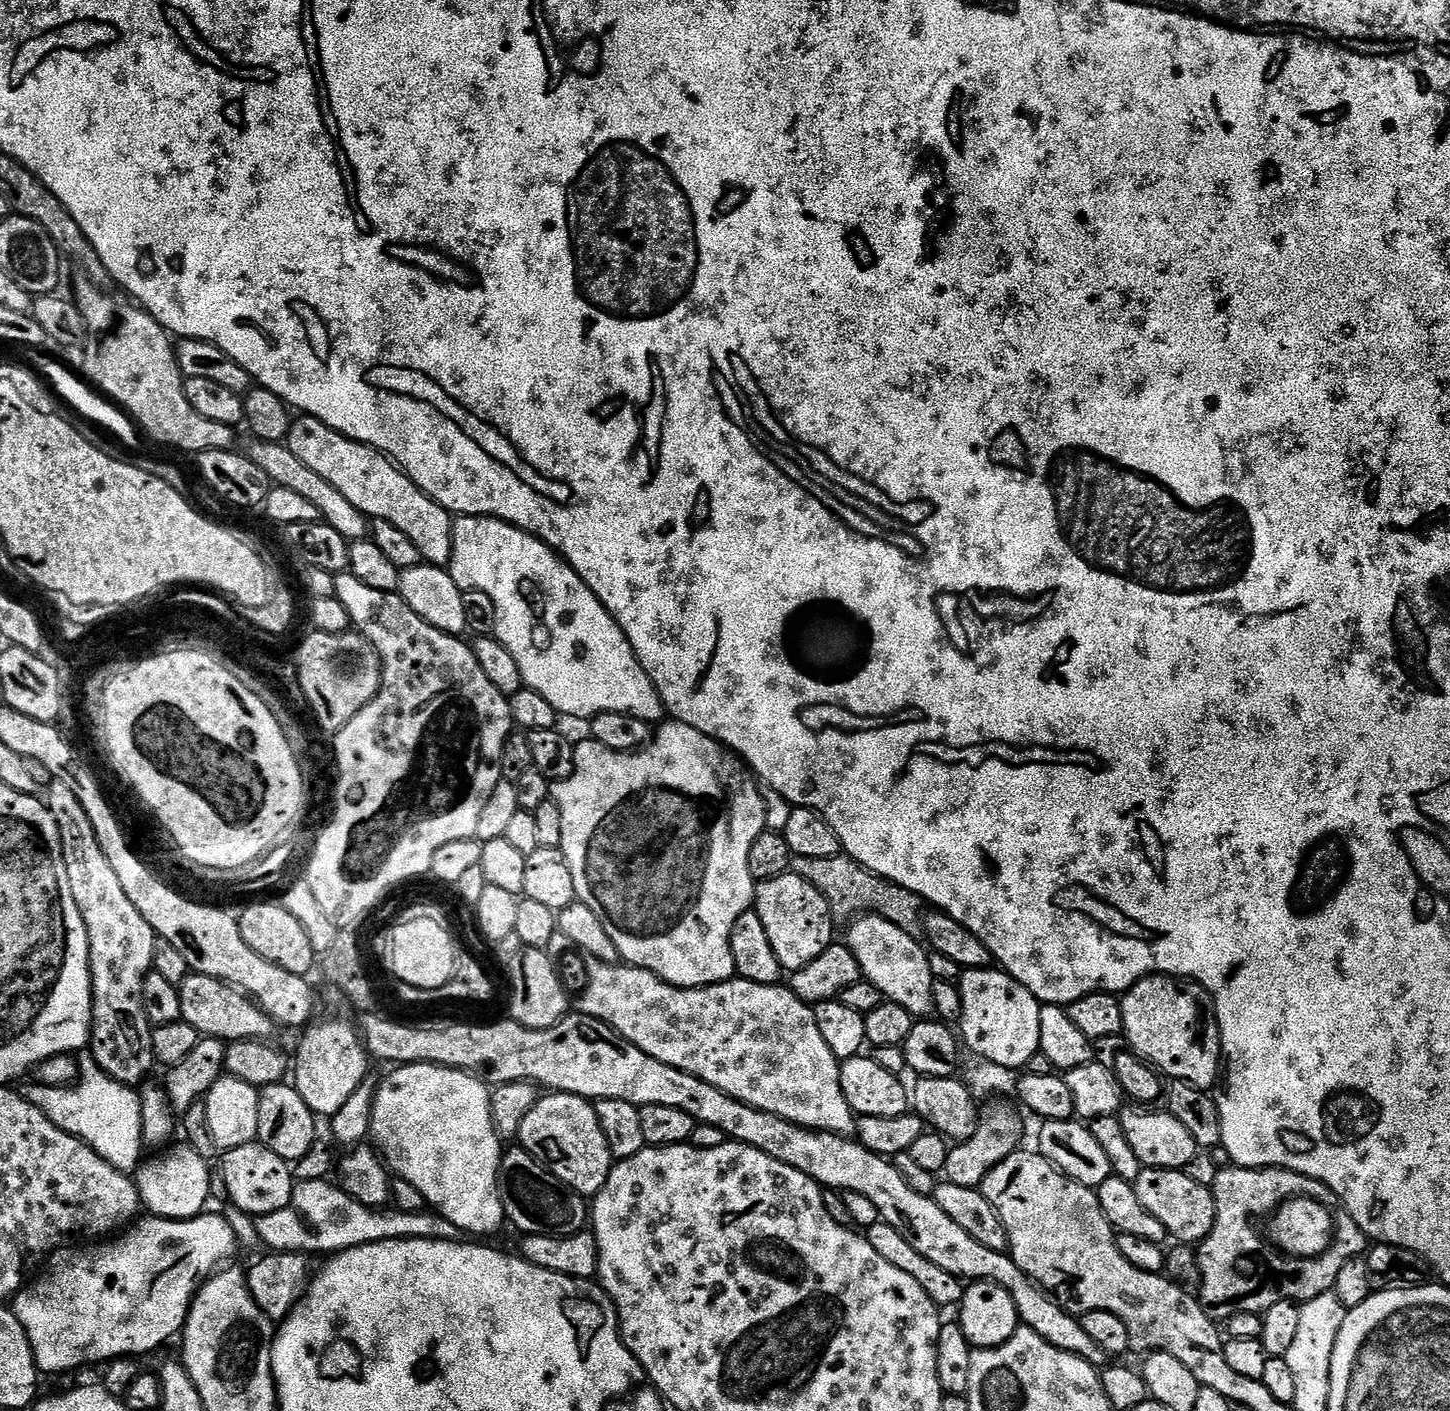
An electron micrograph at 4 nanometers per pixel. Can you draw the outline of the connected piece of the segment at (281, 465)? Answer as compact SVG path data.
M253 439L251 443L252 445L246 448L247 456L261 470L266 470L266 474L270 477L275 487L295 490L302 498L307 498L313 506L318 506L321 521L334 526L334 530L338 530L338 534L342 534L342 538L355 542L363 541L369 535L369 517L365 516L363 512L359 512L343 494L338 494L338 490L334 490L334 486L330 486L330 482L326 482L326 478L322 478L317 472L310 470L310 466L306 466L306 462L301 462L288 449L287 443L266 442L258 439Z

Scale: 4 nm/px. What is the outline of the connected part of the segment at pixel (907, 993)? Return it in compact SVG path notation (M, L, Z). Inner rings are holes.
M865 914L853 921L846 937L848 949L858 958L863 979L882 990L885 1001L902 1006L913 1018L928 1018L932 1010L932 971L925 945L913 933L886 922L881 916Z

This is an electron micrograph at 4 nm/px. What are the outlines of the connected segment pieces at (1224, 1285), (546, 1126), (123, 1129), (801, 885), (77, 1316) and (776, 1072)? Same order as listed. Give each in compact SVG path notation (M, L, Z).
M1221 1168L1218 1178L1214 1178L1214 1186L1211 1188L1214 1194L1214 1206L1216 1207L1216 1221L1214 1230L1202 1243L1198 1245L1196 1262L1198 1265L1198 1280L1200 1292L1198 1299L1204 1308L1204 1313L1217 1322L1226 1322L1234 1314L1250 1314L1251 1312L1264 1313L1274 1302L1279 1300L1291 1300L1303 1302L1309 1295L1317 1290L1331 1292L1338 1282L1338 1274L1346 1262L1363 1257L1370 1247L1368 1235L1354 1222L1350 1213L1341 1211L1335 1217L1334 1247L1316 1257L1300 1259L1296 1256L1285 1255L1279 1248L1273 1246L1265 1237L1260 1237L1252 1229L1248 1219L1259 1212L1272 1214L1276 1209L1291 1197L1301 1194L1320 1194L1325 1191L1325 1186L1320 1180L1309 1176L1303 1176L1297 1172L1291 1172L1285 1168Z
M568 1092L541 1095L530 1110L530 1114L522 1118L518 1144L540 1163L545 1164L558 1178L562 1178L566 1186L570 1186L578 1195L585 1198L595 1198L602 1190L602 1186L606 1186L606 1178L612 1172L614 1157L606 1140L606 1134L602 1132L595 1103L582 1096L572 1096Z
M90 1054L81 1055L78 1063L80 1078L75 1084L59 1088L32 1082L28 1089L23 1089L22 1094L31 1104L38 1106L38 1110L42 1110L42 1114L46 1114L54 1126L86 1142L103 1160L110 1162L110 1166L120 1172L135 1173L142 1160L142 1106L139 1091L106 1074L106 1070L102 1070Z
M789 874L759 881L754 910L758 918L762 918L762 926L770 937L770 946L774 946L774 954L778 954L781 969L789 973L814 962L814 958L818 958L818 954L822 954L822 950L826 950L833 943L834 921L826 898L801 876Z
M208 1215L194 1216L191 1220L140 1218L123 1234L97 1243L96 1249L92 1246L57 1248L35 1277L36 1285L34 1280L31 1286L21 1288L10 1304L32 1343L37 1369L41 1373L68 1372L83 1364L95 1366L100 1361L144 1358L147 1352L162 1347L171 1336L179 1337L188 1320L192 1299L204 1281L228 1262L223 1260L230 1259L236 1252L235 1230L222 1217Z
M589 952L583 953L582 959L588 981L580 996L579 1015L606 1022L638 1050L650 1054L650 1058L697 1076L738 1102L778 1114L778 1118L786 1118L799 1128L833 1132L845 1138L856 1132L857 1117L846 1102L846 1094L842 1094L841 1061L822 1039L815 1011L799 1000L791 987L733 978L705 988L675 988L650 970L607 964Z

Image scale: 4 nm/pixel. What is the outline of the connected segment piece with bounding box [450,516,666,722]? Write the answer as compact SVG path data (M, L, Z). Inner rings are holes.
M456 516L452 525L452 558L450 561L450 571L454 582L461 592L481 592L490 594L494 598L494 607L498 610L498 626L496 627L496 639L514 654L514 662L518 662L518 670L522 670L522 678L527 687L533 688L550 706L554 706L561 717L564 716L585 716L591 718L603 712L625 712L631 716L637 716L649 722L660 722L665 719L666 709L660 701L658 690L650 682L646 670L638 662L626 634L618 626L618 622L602 606L600 599L582 582L582 578L575 572L568 561L563 556L552 551L547 544L544 544L536 536L531 536L529 532L523 532L520 528L515 528L512 524L507 524L501 520L495 520L492 516Z

